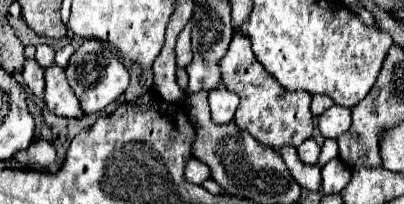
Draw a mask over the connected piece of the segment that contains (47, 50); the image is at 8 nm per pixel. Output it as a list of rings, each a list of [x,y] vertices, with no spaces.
[[[39,44],[37,52],[35,52],[35,60],[45,68],[53,64],[53,48],[49,44]]]

